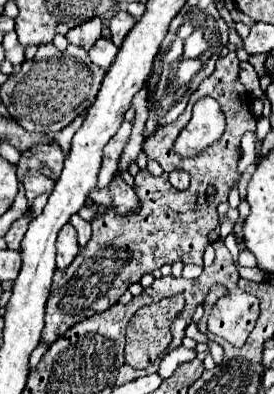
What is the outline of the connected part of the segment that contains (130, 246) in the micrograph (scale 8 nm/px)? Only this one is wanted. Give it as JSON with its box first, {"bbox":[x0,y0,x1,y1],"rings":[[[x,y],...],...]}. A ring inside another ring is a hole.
{"bbox":[41,51,257,345],"rings":[[[229,51],[225,57],[217,61],[215,73],[207,77],[199,85],[199,89],[191,95],[191,101],[183,111],[183,115],[177,121],[173,121],[169,127],[167,125],[161,127],[155,133],[155,137],[151,137],[145,143],[145,151],[149,153],[149,159],[157,159],[165,173],[161,177],[153,177],[147,169],[141,169],[135,175],[135,181],[145,181],[145,191],[139,191],[137,187],[141,209],[129,215],[119,215],[117,211],[107,209],[105,213],[97,215],[91,223],[93,225],[91,241],[85,247],[81,247],[79,255],[69,265],[69,269],[55,271],[51,295],[47,301],[47,311],[45,311],[45,329],[41,335],[41,343],[51,345],[57,337],[61,337],[69,327],[73,327],[81,319],[109,309],[119,301],[119,297],[127,291],[131,283],[137,283],[139,277],[151,273],[153,269],[161,269],[161,265],[165,263],[175,263],[175,261],[193,263],[193,265],[203,263],[203,251],[205,245],[209,243],[207,235],[219,223],[217,205],[227,201],[227,193],[231,185],[237,181],[237,163],[239,163],[237,147],[241,135],[247,131],[255,131],[255,125],[257,125],[257,117],[249,109],[249,93],[239,81],[239,59],[233,51]],[[207,95],[217,99],[221,105],[221,111],[227,119],[225,133],[221,135],[219,141],[215,141],[215,145],[205,149],[205,153],[193,159],[177,157],[177,153],[173,153],[173,141],[177,133],[181,133],[181,129],[187,125],[195,101]],[[173,169],[185,169],[191,175],[189,189],[179,191],[171,187],[171,183],[167,181],[167,173]],[[209,185],[215,185],[215,197],[211,201],[207,197]]]}

